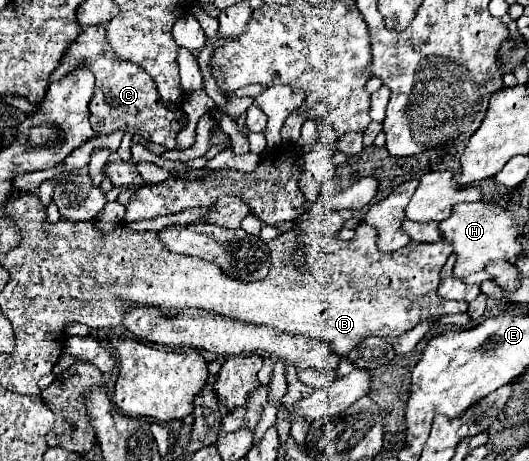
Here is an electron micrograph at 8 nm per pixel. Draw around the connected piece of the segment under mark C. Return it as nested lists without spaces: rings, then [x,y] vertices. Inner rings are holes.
[[[94,25],[86,27],[76,41],[68,47],[60,65],[52,71],[50,83],[60,81],[78,67],[88,67],[96,77],[96,89],[90,99],[90,123],[96,135],[110,135],[116,129],[122,129],[130,135],[140,135],[152,143],[158,143],[166,149],[178,149],[176,135],[182,131],[182,119],[176,115],[176,105],[162,101],[154,79],[138,65],[122,61],[114,55],[106,39],[106,27]]]

